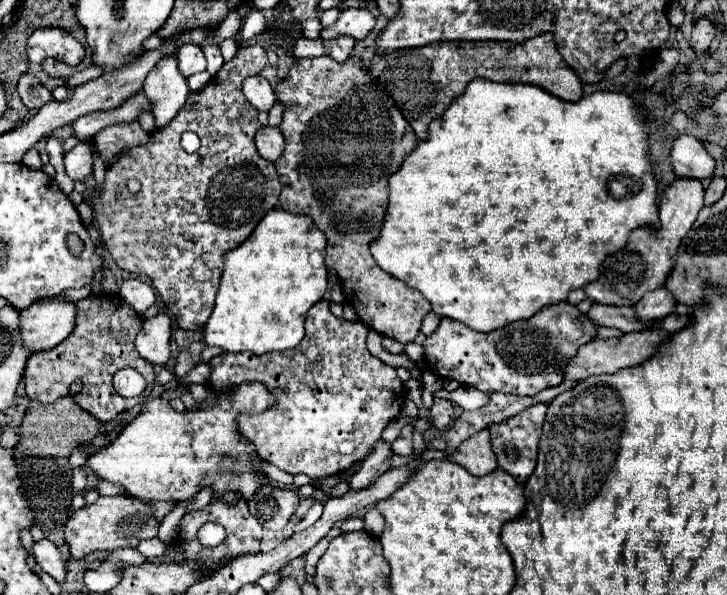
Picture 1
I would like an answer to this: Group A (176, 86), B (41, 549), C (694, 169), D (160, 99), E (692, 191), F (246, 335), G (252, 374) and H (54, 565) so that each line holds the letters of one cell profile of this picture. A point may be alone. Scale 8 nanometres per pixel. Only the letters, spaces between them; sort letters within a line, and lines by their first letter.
A D
B H
C
E
F
G

